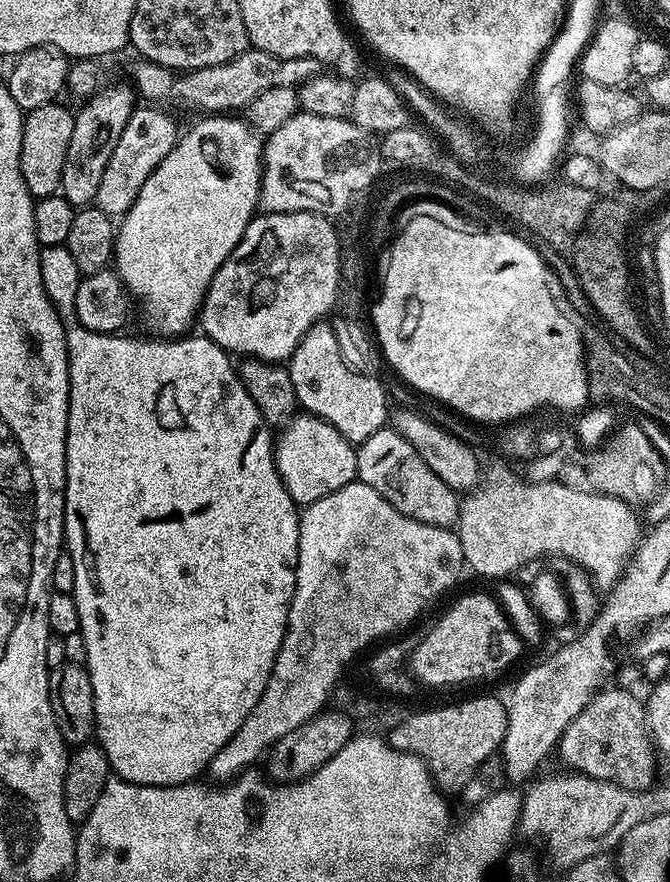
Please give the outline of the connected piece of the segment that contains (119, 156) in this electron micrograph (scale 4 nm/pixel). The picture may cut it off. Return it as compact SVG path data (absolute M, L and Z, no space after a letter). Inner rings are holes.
M156 106L137 107L130 114L122 136L118 139L114 152L103 171L102 182L98 185L98 192L94 201L95 207L100 208L111 218L123 217L130 210L134 198L138 198L138 190L142 190L142 182L150 178L150 174L160 165L162 158L170 154L176 145L178 131L176 124Z

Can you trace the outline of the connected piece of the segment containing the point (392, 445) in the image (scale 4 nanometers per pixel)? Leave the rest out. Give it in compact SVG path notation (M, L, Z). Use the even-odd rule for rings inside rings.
M391 426L379 428L358 445L356 474L359 483L378 490L378 494L382 494L382 498L386 498L386 502L390 502L390 506L394 506L394 510L398 510L406 518L414 518L418 522L426 522L439 528L452 528L460 519L457 493L452 492L450 486L446 486L446 482L442 482L442 478L438 478L438 474L434 474L430 466L426 466L426 462L422 462L422 454L418 454L418 450L414 450L414 446L410 446L410 442L406 442L406 438L402 438L402 434L398 434Z

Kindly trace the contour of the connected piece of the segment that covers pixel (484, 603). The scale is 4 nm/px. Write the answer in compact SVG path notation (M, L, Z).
M472 592L469 596L460 596L444 612L444 617L425 634L419 637L416 649L410 657L410 672L424 684L433 684L440 688L443 684L464 684L467 680L480 680L483 676L492 676L495 672L504 672L520 656L522 641L512 628L507 614L500 607L495 595L484 592Z

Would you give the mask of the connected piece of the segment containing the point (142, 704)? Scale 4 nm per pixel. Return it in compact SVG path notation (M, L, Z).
M87 332L87 333L86 333L86 334L76 334L76 335L75 335L75 336L73 336L73 338L70 338L70 339L68 339L68 340L67 340L67 346L68 346L68 377L69 377L69 378L70 378L70 394L69 394L69 395L68 395L68 437L67 437L67 438L66 438L66 486L65 486L65 487L64 487L64 544L65 544L65 545L66 545L66 552L67 552L67 555L69 555L69 556L71 556L71 558L72 558L72 561L73 561L73 562L74 562L74 590L73 590L73 591L72 591L72 595L73 595L73 596L75 596L75 597L76 597L76 605L77 605L77 606L78 606L78 618L79 618L79 619L80 619L80 630L79 630L79 631L80 631L80 633L81 633L81 634L82 634L82 638L83 638L83 639L84 639L84 641L85 641L85 642L86 642L86 658L87 658L87 659L88 659L88 663L87 663L87 665L86 665L86 667L87 667L87 670L88 670L88 677L89 677L89 678L90 678L90 682L91 682L91 683L92 683L92 689L93 689L93 690L94 690L94 714L95 714L95 715L96 715L96 731L95 731L95 733L94 733L94 736L95 736L95 739L96 739L96 740L97 740L97 741L98 741L98 743L99 743L99 746L100 746L100 748L101 748L101 749L102 749L102 750L103 750L103 752L104 752L104 753L105 753L105 754L106 754L106 758L107 758L107 759L108 759L108 766L109 766L109 769L111 769L111 771L112 771L112 772L113 772L113 773L115 773L115 775L116 775L116 776L117 776L117 777L119 777L119 779L121 779L121 780L129 780L129 781L130 781L130 782L134 782L134 783L135 783L135 784L145 784L145 785L146 785L146 786L158 786L158 787L159 787L159 788L165 788L165 787L166 787L166 786L170 786L170 785L171 785L171 784L186 784L186 783L189 783L189 782L192 782L192 781L195 781L195 780L196 780L196 779L197 779L197 777L199 777L199 776L196 776L196 775L198 775L198 774L199 774L199 772L201 772L201 773L203 773L203 772L204 772L204 771L205 771L205 769L207 769L207 767L208 767L208 764L209 764L209 762L211 762L211 761L212 761L212 759L213 759L213 758L215 758L215 756L216 756L216 755L217 755L217 754L218 754L218 750L222 750L222 746L226 746L226 742L230 742L230 738L234 738L234 734L235 734L235 733L236 733L236 731L238 731L238 730L239 730L239 728L240 728L240 727L241 727L241 726L242 726L242 722L246 722L246 714L250 714L250 710L254 710L254 706L255 706L255 705L256 705L256 703L257 703L257 702L259 702L259 701L260 701L260 699L261 699L261 698L262 698L262 690L266 690L266 682L270 682L270 674L271 674L271 673L272 673L272 671L273 671L273 670L274 670L274 662L275 662L275 661L276 661L276 659L277 659L277 658L278 658L278 650L279 650L279 649L280 649L280 647L281 647L281 646L282 646L282 642L283 642L283 641L284 641L284 635L285 635L285 634L286 634L286 630L287 630L287 629L288 629L288 611L289 611L289 610L290 610L290 602L291 602L291 601L292 601L292 595L293 595L293 594L294 594L294 590L295 590L295 589L296 589L296 567L297 567L297 566L298 566L298 534L299 534L299 533L300 533L300 512L299 512L299 511L298 511L298 505L296 505L296 503L295 503L295 502L294 502L294 501L293 501L293 500L292 500L292 499L291 499L291 498L290 498L290 494L289 494L289 493L288 493L288 491L287 491L287 490L286 490L286 486L285 486L285 485L284 485L284 483L283 483L283 482L282 482L282 478L281 478L281 477L280 477L280 475L279 475L279 474L278 474L278 470L277 470L277 469L276 469L276 457L275 457L275 455L274 455L274 432L273 432L273 429L272 429L272 428L271 428L271 427L269 427L269 426L268 426L268 424L267 424L267 422L266 422L266 421L264 421L264 420L263 420L263 416L262 416L262 414L260 414L260 413L259 413L259 410L258 410L258 408L257 408L257 406L256 406L256 405L255 405L255 404L254 404L254 399L252 399L252 398L250 398L250 394L248 394L248 393L247 393L247 390L246 390L246 386L244 386L244 385L243 385L243 382L242 382L242 381L241 381L241 380L240 380L240 373L239 373L239 371L238 371L238 368L237 368L237 365L236 365L236 364L235 364L235 363L234 363L234 362L233 362L233 365L232 365L232 360L233 360L233 357L232 357L232 356L231 356L231 355L229 355L229 353L227 353L227 352L225 352L225 351L224 351L224 349L223 349L223 348L221 348L221 347L220 347L220 345L219 345L219 344L216 344L216 343L215 343L215 342L213 342L213 340L209 340L209 339L208 339L208 337L207 337L207 336L205 336L205 335L203 335L203 334L197 334L197 336L192 336L192 335L193 335L193 334L184 334L184 335L181 335L181 336L180 336L180 337L179 337L179 338L152 338L152 339L156 339L156 340L147 340L147 338L146 338L146 337L144 337L144 336L124 336L124 335L125 335L125 334L101 334L101 333L99 333L99 332Z

